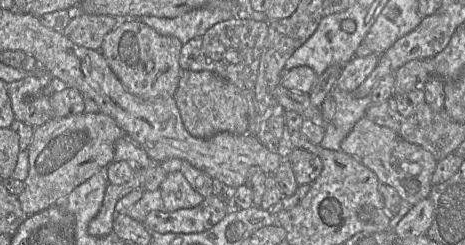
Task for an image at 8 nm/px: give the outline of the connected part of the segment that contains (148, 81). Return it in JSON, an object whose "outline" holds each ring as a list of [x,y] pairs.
{"outline":[[[123,19],[104,37],[100,52],[128,92],[142,99],[155,99],[175,95],[182,72],[179,65],[182,45],[177,37],[160,35],[153,28],[136,19]]]}

